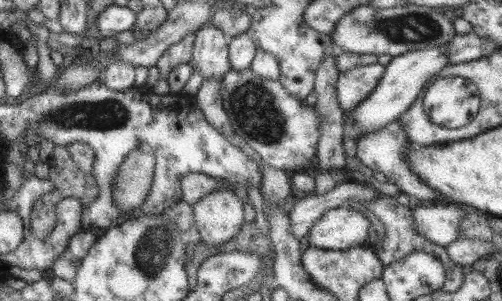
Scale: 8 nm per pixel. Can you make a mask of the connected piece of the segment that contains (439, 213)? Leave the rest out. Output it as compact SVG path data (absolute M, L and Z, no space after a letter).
M426 203L413 205L414 227L432 243L447 247L458 239L458 224L466 215L466 208L458 203L434 206Z

